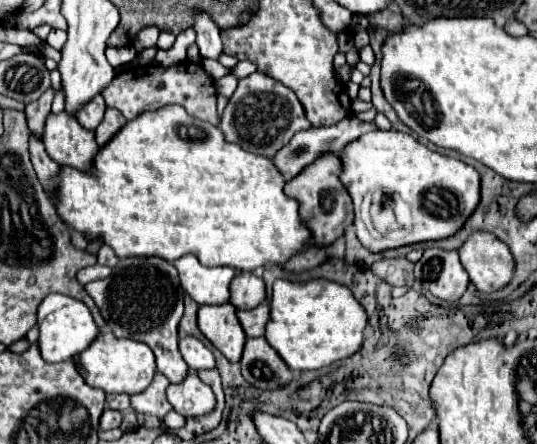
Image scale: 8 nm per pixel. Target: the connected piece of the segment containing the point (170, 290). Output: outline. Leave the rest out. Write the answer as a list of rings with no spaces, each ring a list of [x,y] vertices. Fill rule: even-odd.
[[[158,256],[126,258],[112,268],[110,276],[88,282],[86,292],[94,298],[116,338],[132,338],[148,344],[156,356],[156,370],[172,384],[180,384],[186,378],[188,366],[178,350],[178,322],[184,314],[184,290],[174,264]]]

